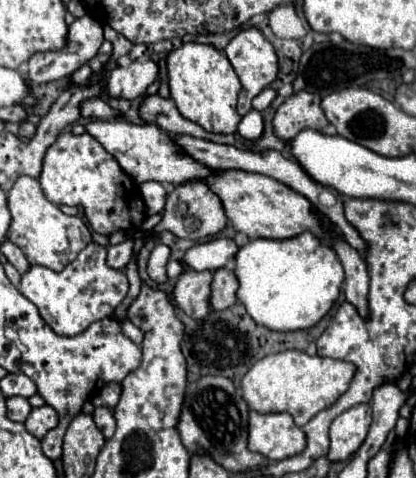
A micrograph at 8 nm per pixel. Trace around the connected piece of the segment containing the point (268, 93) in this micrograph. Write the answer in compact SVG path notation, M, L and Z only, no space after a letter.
M266 87L260 95L254 97L254 109L258 109L258 111L268 109L268 105L274 101L274 97L276 97L276 91L272 87Z

